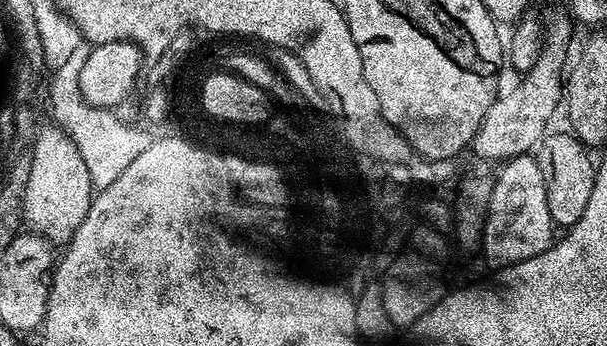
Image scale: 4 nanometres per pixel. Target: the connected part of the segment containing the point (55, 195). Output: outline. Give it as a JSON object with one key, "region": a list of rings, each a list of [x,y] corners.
{"region":[[[48,126],[34,138],[31,149],[32,168],[21,196],[21,219],[28,232],[42,235],[52,245],[66,245],[71,242],[81,221],[85,221],[89,213],[93,186],[89,170],[73,141],[62,128]]]}

